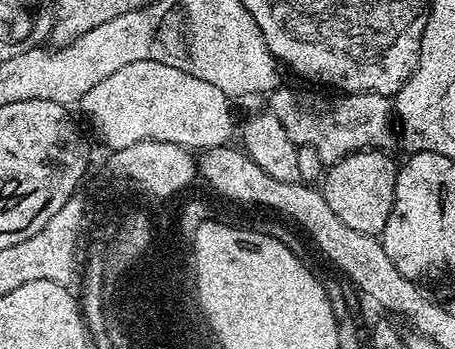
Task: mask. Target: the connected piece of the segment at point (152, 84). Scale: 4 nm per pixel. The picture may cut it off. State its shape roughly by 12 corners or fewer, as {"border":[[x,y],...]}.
{"border":[[141,59],[82,96],[112,151],[226,145],[232,101]]}

